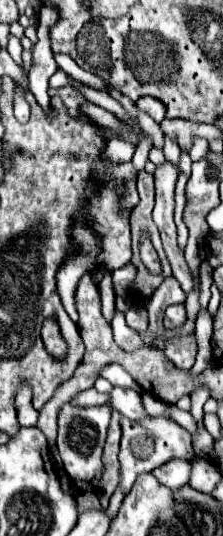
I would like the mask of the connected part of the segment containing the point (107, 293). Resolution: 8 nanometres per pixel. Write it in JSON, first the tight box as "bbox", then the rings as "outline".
{"bbox":[98,271,114,321],"outline":[[[104,271],[104,277],[102,277],[98,289],[100,289],[100,295],[102,295],[102,313],[110,321],[112,315],[114,315],[114,289],[112,289],[110,271]]]}

